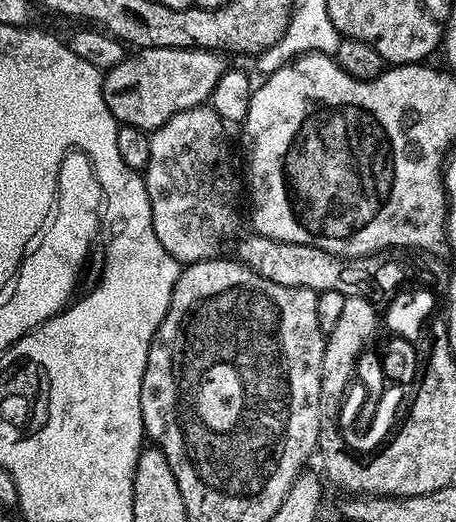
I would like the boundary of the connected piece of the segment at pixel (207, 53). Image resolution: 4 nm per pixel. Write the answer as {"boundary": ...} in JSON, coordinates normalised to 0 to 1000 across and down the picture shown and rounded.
{"boundary":[[[314,92],[276,105],[261,126],[228,140],[226,195],[259,239],[303,245],[333,257],[384,218],[439,207],[461,190],[474,159],[489,149],[498,123],[482,98],[465,92]]]}

